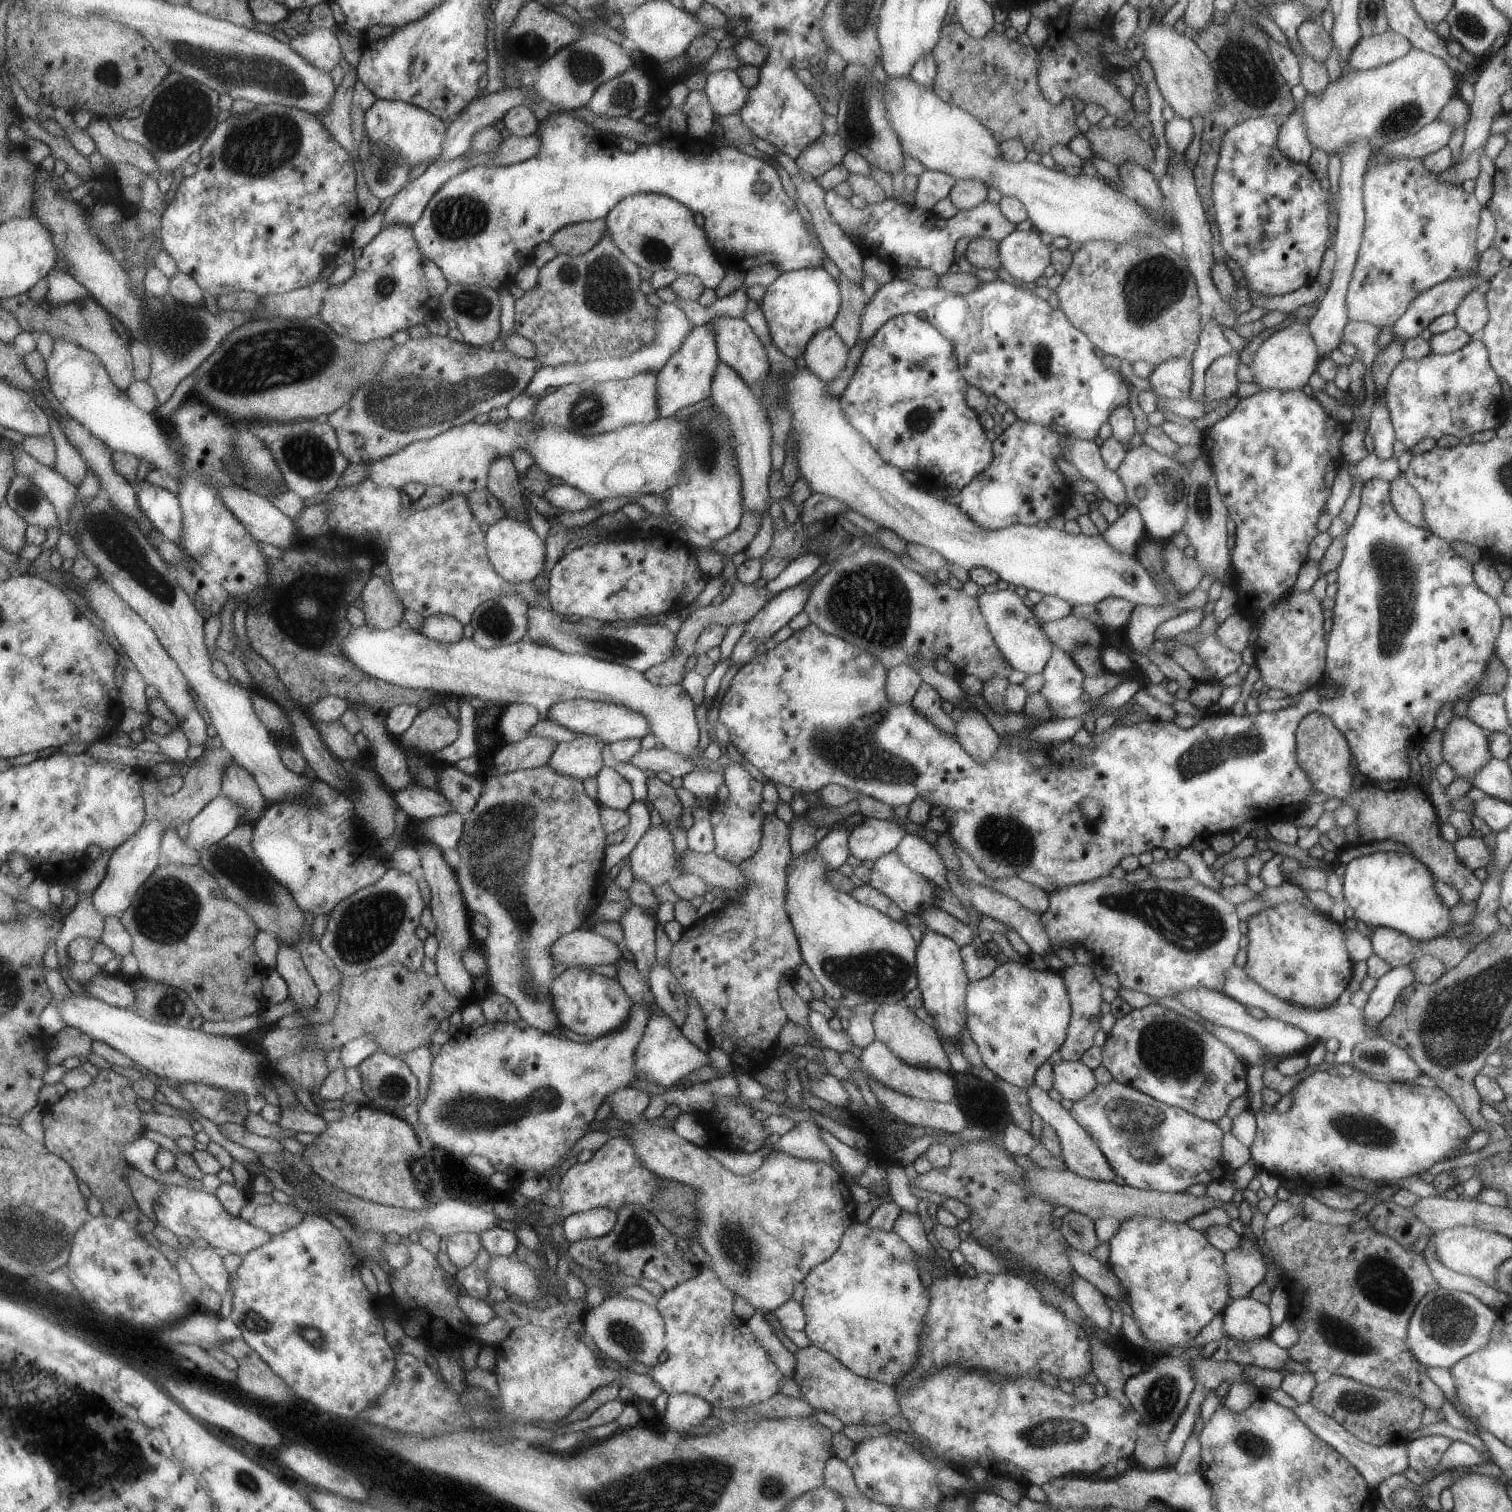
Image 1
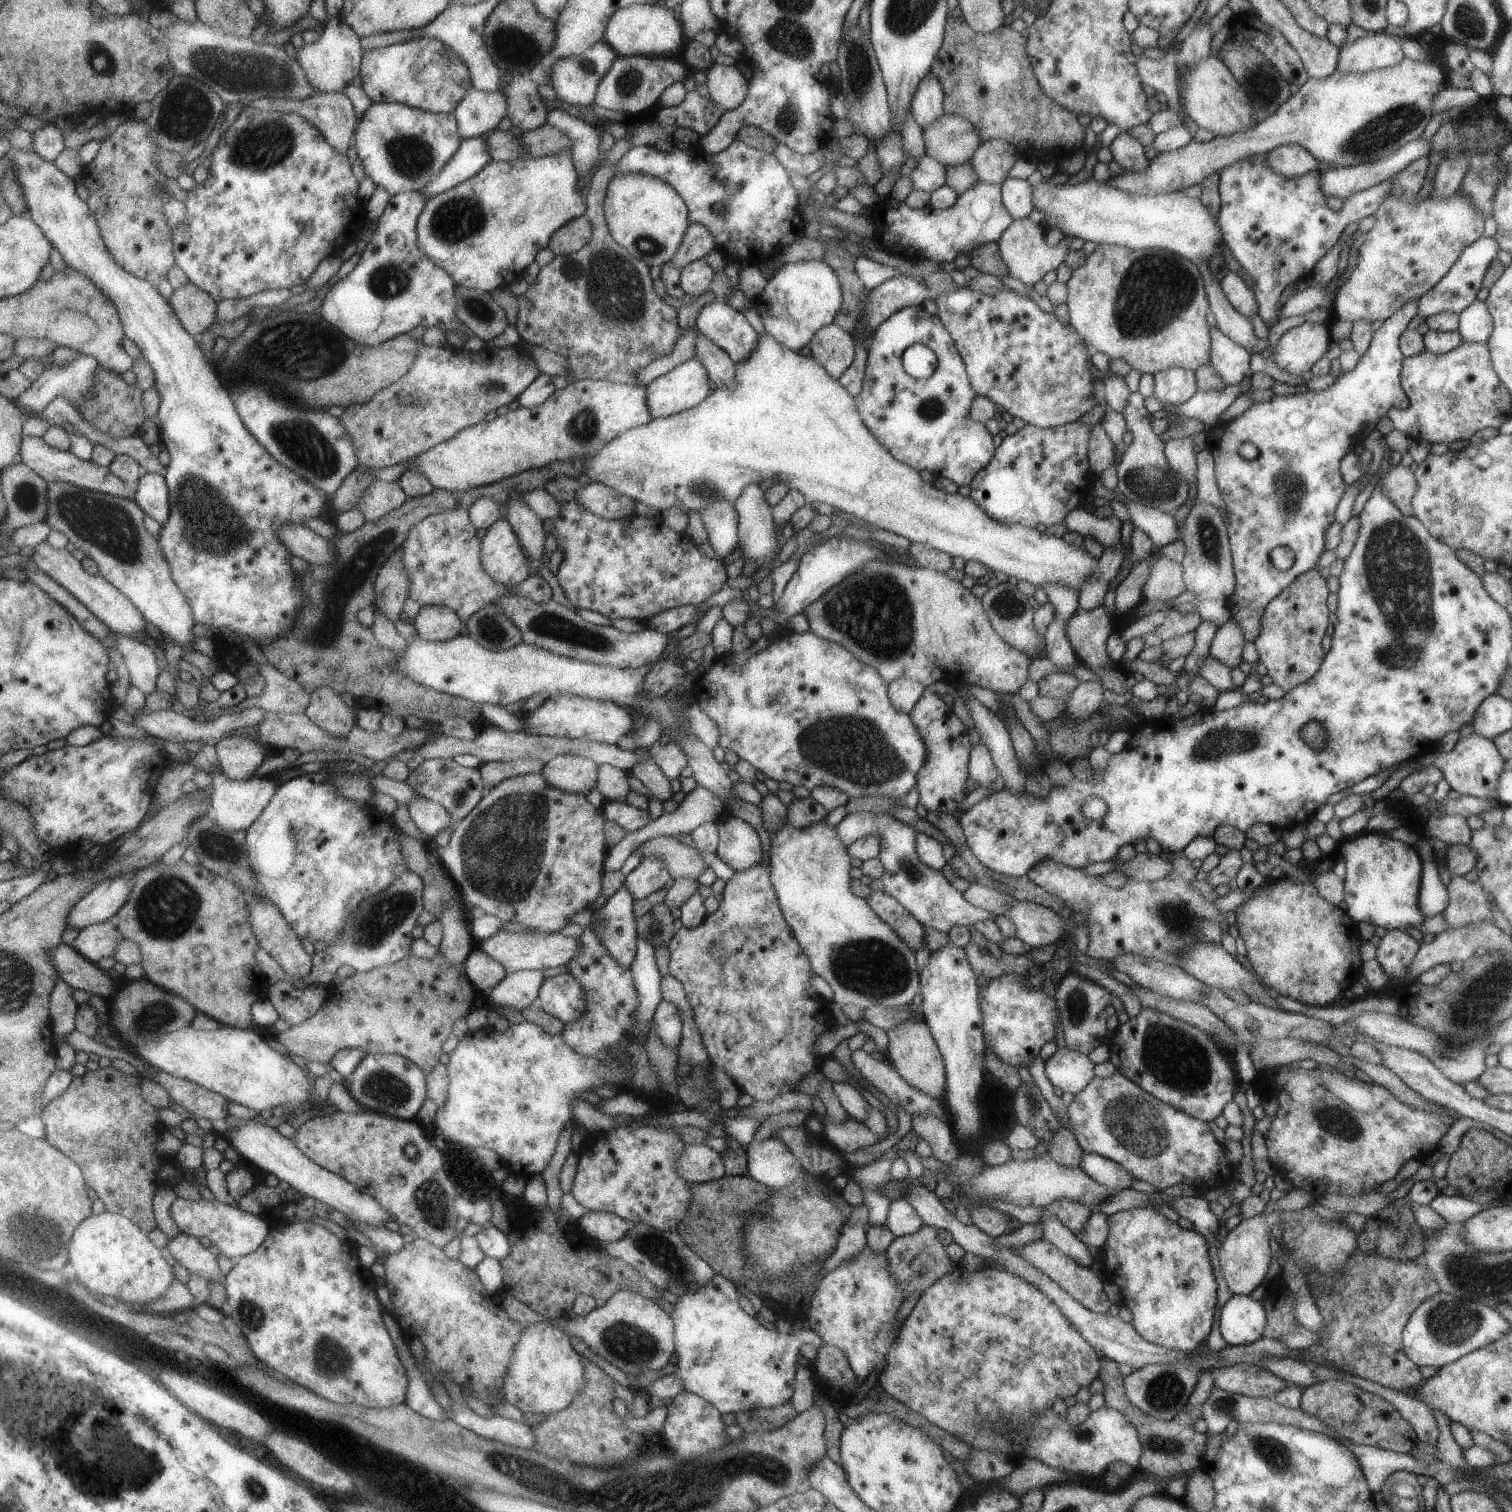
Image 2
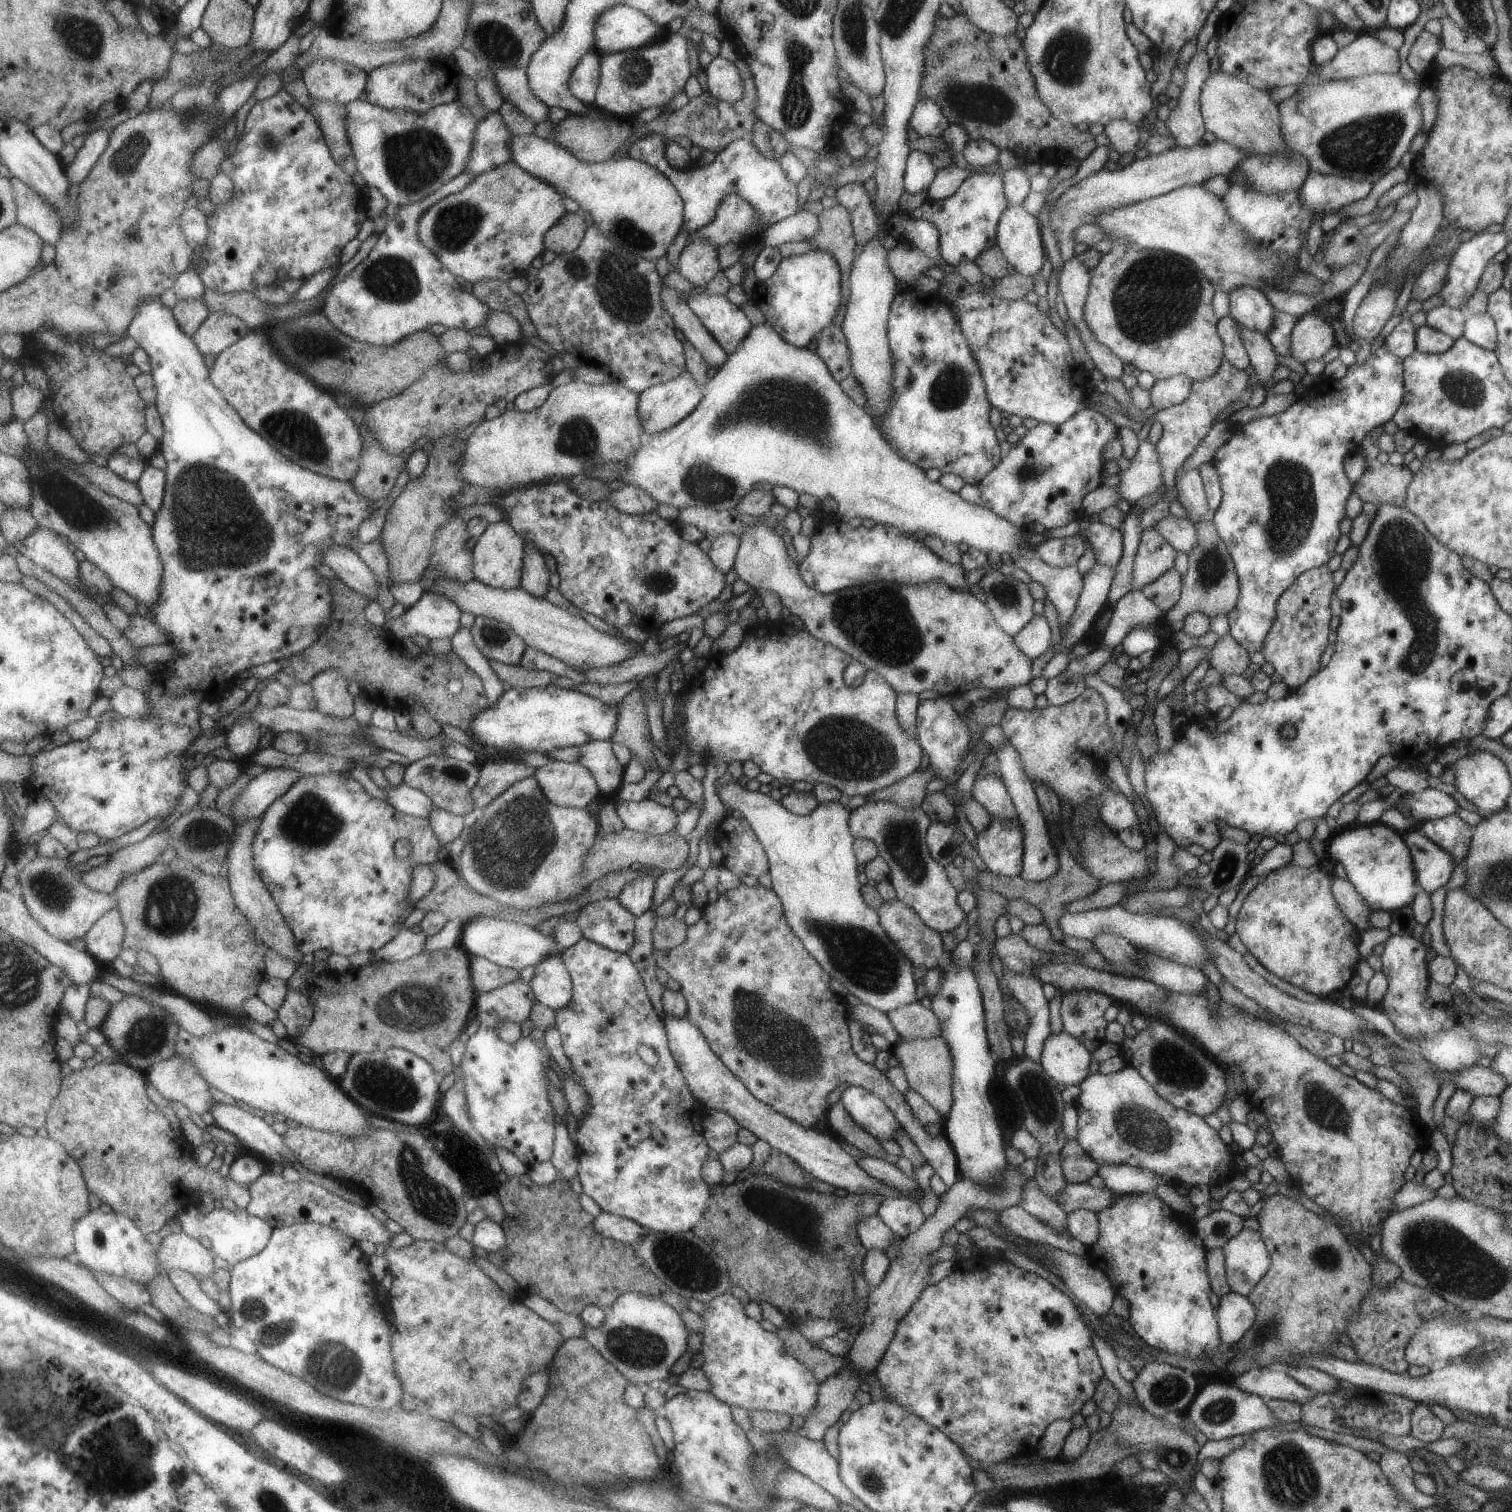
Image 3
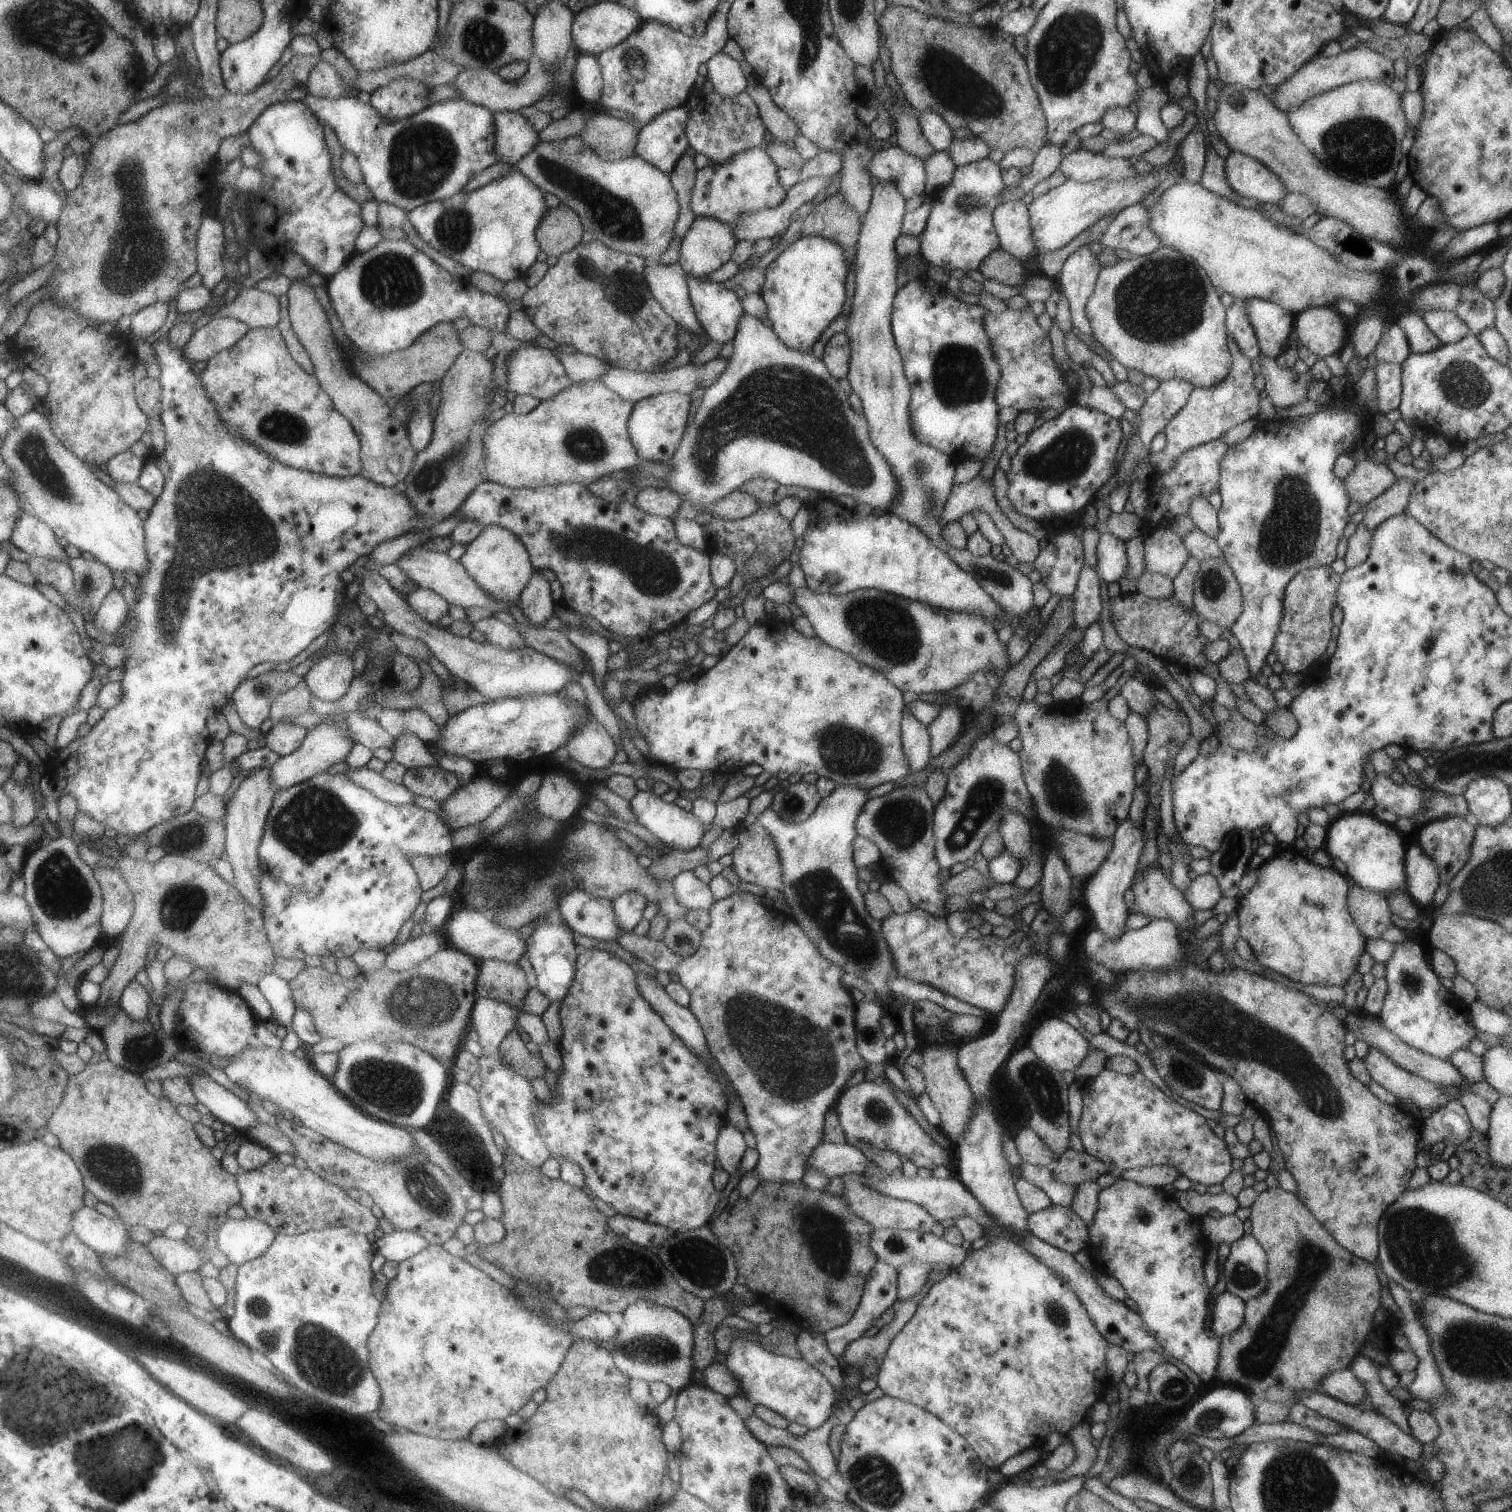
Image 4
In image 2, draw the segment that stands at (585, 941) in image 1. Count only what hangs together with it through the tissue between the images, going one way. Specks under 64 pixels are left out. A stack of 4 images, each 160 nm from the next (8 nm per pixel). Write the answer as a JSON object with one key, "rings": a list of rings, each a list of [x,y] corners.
{"rings":[[[499,931],[494,936],[486,938],[484,942],[476,943],[476,947],[486,952],[495,962],[502,964],[507,973],[519,970],[540,970],[558,968],[564,966],[576,958],[580,952],[579,938],[564,936],[562,933],[552,934],[528,934],[527,932],[504,932]]]}

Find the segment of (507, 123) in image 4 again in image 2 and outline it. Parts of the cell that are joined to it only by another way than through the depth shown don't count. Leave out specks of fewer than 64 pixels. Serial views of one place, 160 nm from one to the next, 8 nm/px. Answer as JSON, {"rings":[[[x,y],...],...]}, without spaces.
{"rings":[[[490,133],[468,140],[462,138],[460,147],[454,152],[454,156],[440,170],[438,178],[434,178],[428,186],[424,186],[422,194],[432,198],[466,180],[471,180],[474,174],[478,174],[488,162],[492,161],[488,154],[488,146],[486,146],[488,134]]]}

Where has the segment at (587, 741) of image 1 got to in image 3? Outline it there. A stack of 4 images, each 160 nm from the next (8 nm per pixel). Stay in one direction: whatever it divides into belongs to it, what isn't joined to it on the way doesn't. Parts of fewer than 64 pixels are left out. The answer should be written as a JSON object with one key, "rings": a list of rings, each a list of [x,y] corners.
{"rings":[[[550,761],[533,776],[546,798],[557,806],[585,808],[601,796],[594,776],[579,761]]]}

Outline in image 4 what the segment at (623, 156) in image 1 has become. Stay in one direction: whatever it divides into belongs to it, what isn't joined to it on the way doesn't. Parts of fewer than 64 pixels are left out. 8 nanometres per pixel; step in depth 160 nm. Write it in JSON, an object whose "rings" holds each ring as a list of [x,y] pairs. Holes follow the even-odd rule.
{"rings":[[[674,108],[658,114],[652,122],[640,128],[635,155],[650,162],[657,169],[670,174],[689,146],[686,124],[690,109]],[[762,147],[732,154],[726,162],[711,163],[697,172],[692,186],[690,208],[695,218],[716,218],[724,224],[736,224],[737,214],[742,210],[777,208],[784,203],[787,190],[778,179],[778,166]],[[512,170],[504,178],[486,184],[477,190],[460,192],[452,197],[433,201],[421,208],[409,212],[416,230],[424,241],[440,254],[452,258],[454,261],[467,266],[473,272],[481,271],[503,282],[525,279],[528,269],[537,262],[541,248],[536,239],[536,230],[546,212],[546,193],[533,184],[520,170]]]}

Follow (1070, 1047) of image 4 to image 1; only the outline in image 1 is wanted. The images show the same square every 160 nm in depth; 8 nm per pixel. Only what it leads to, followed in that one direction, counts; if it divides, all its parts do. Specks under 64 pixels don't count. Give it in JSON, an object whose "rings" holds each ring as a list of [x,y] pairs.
{"rings":[[[1063,1060],[1053,1066],[1053,1072],[1053,1088],[1073,1103],[1088,1097],[1098,1084],[1094,1072],[1081,1061]]]}

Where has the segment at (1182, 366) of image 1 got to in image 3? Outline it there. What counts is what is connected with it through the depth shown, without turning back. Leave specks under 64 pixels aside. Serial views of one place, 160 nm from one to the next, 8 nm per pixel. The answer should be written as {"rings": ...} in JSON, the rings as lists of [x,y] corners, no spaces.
{"rings":[[[1184,374],[1156,379],[1149,391],[1151,406],[1156,406],[1160,411],[1182,404],[1190,397],[1192,384],[1193,381]]]}

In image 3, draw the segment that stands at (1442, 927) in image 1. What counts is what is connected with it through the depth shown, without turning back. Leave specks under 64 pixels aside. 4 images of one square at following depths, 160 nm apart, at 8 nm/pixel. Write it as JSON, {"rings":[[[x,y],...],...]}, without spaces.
{"rings":[[[1376,823],[1368,826],[1354,824],[1336,830],[1328,840],[1328,855],[1344,866],[1347,879],[1371,911],[1389,913],[1408,906],[1415,900],[1421,887],[1416,882],[1416,868],[1408,846],[1396,829]]]}

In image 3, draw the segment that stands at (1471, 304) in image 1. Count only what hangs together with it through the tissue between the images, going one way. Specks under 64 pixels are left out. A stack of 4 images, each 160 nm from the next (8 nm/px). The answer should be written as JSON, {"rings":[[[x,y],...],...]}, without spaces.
{"rings":[[[1484,312],[1467,313],[1463,337],[1485,350],[1496,351],[1498,346],[1497,329],[1494,320]]]}

